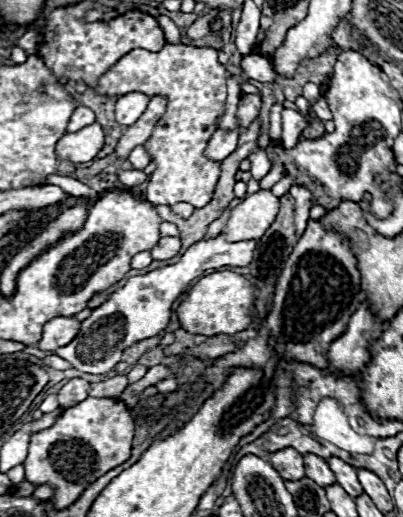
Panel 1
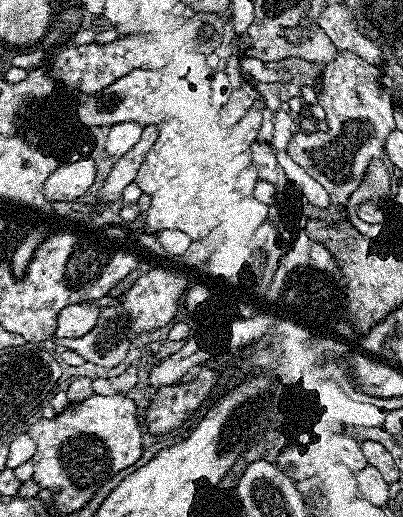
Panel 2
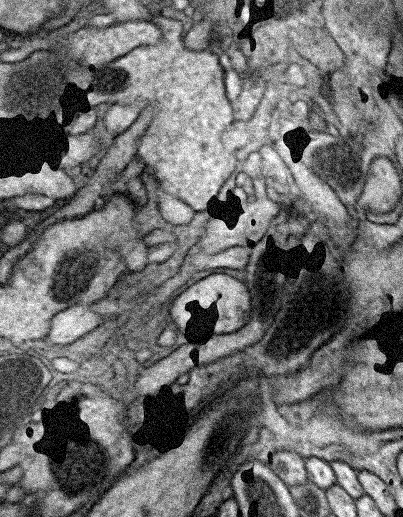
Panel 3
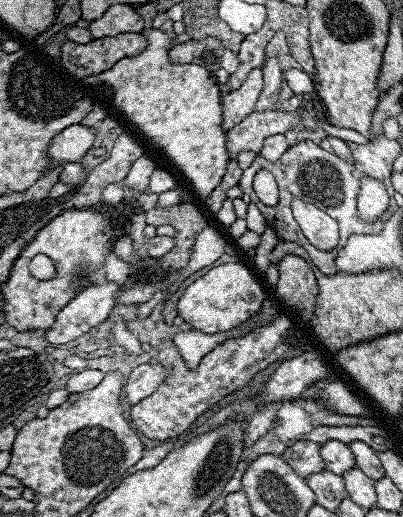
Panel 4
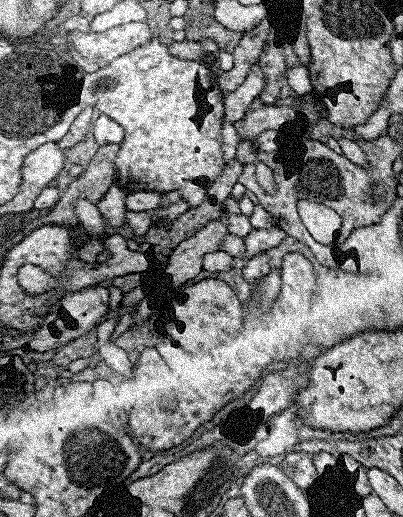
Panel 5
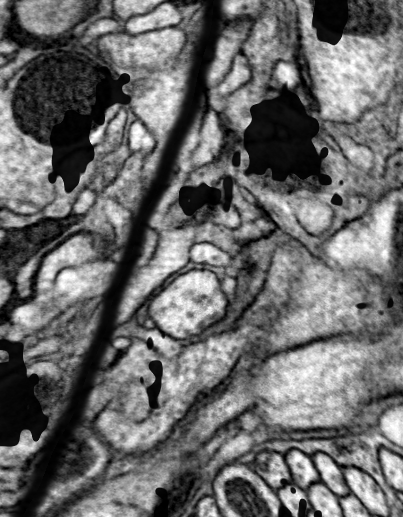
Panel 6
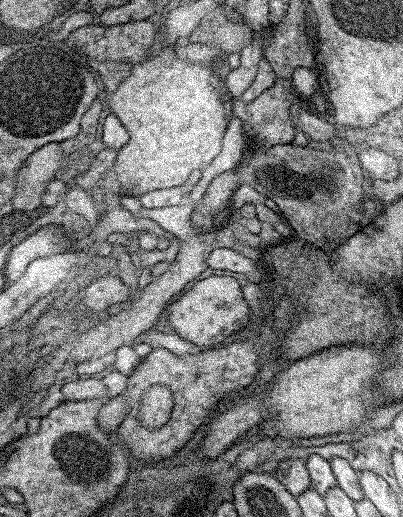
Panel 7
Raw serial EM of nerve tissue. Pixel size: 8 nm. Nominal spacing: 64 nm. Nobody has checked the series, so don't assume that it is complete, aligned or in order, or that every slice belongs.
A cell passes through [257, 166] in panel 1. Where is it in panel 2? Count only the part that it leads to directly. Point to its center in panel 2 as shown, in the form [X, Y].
[248, 179]

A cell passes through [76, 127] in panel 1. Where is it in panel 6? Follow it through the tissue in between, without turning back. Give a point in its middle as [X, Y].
[114, 135]

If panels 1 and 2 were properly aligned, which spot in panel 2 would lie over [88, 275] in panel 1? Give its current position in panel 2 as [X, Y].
[101, 263]

